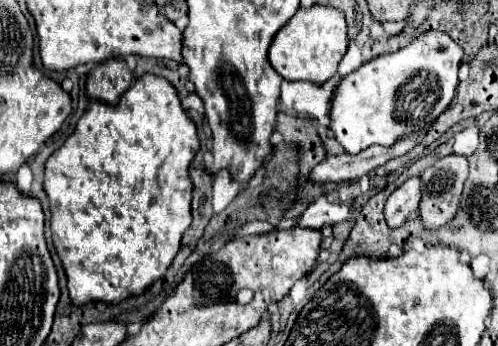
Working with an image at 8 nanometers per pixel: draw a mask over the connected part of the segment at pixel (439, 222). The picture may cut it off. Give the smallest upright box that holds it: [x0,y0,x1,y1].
[420,155,468,229]

